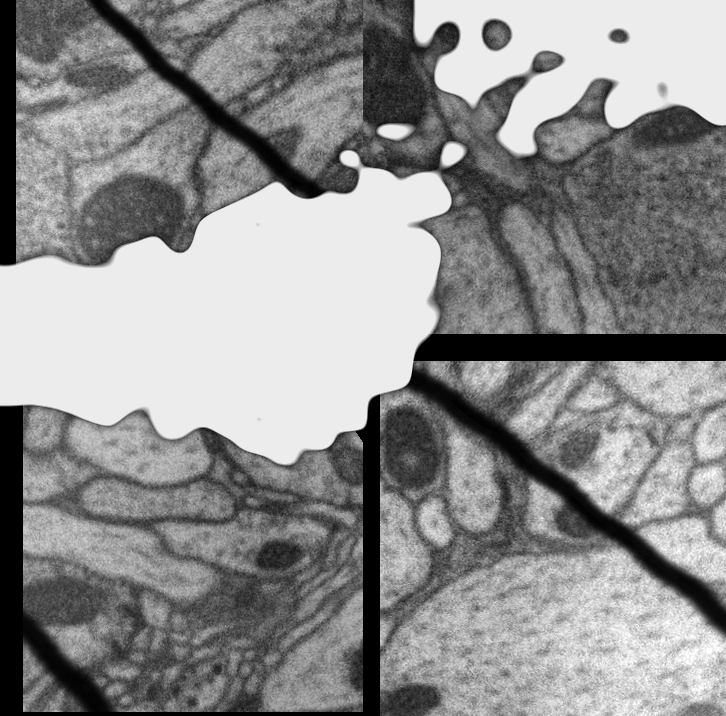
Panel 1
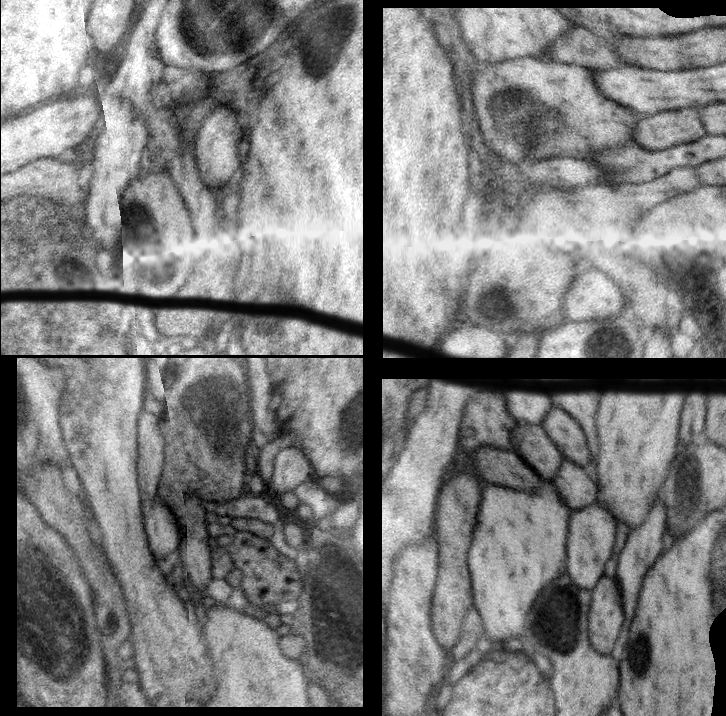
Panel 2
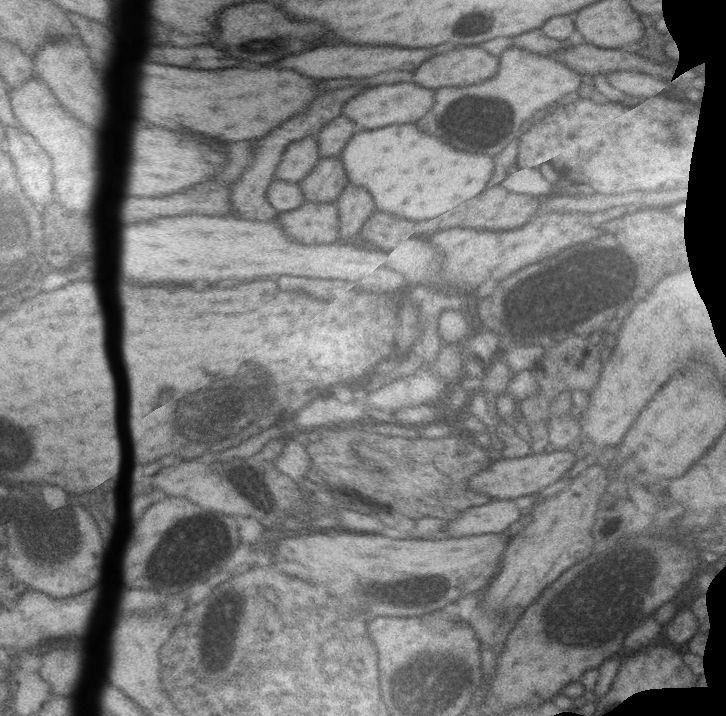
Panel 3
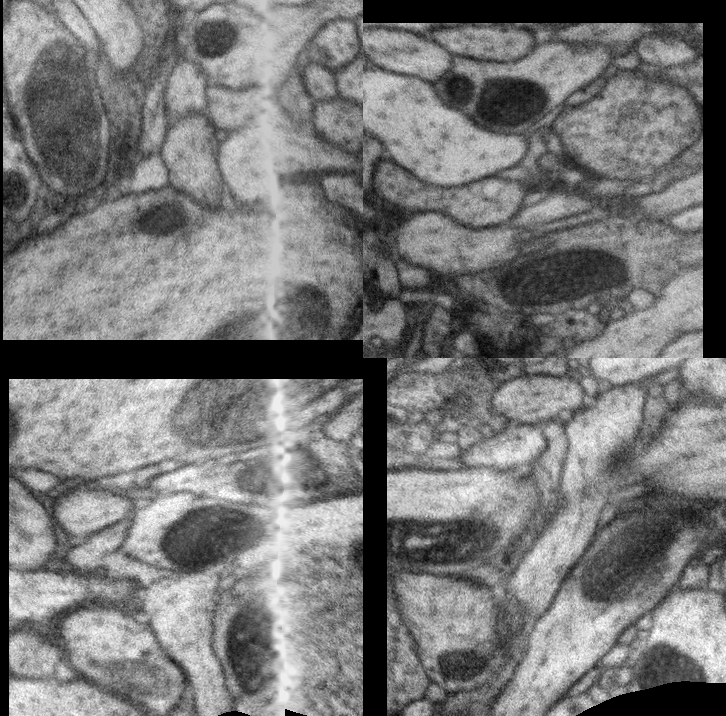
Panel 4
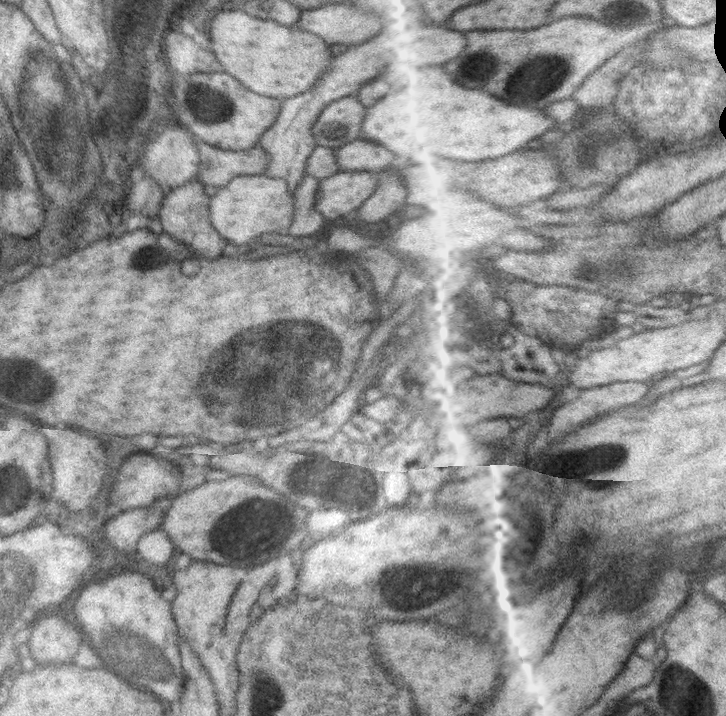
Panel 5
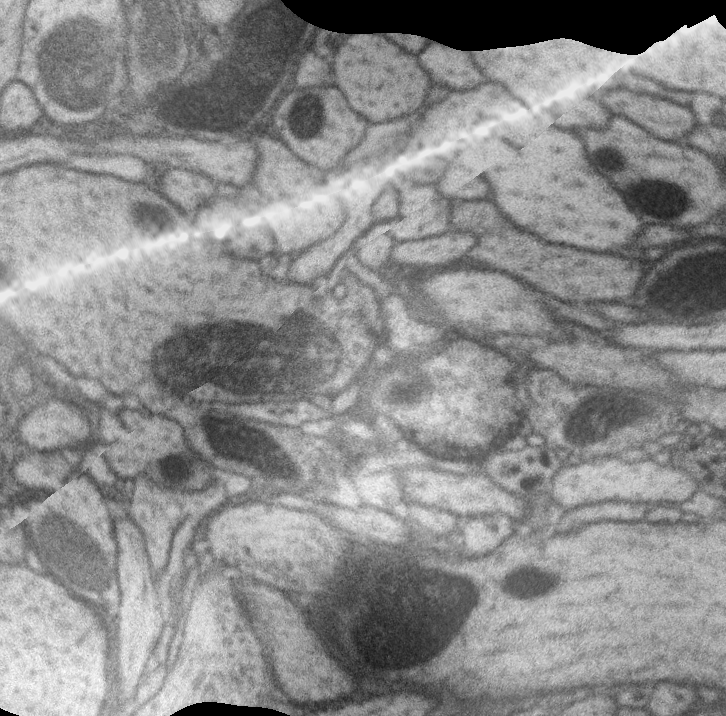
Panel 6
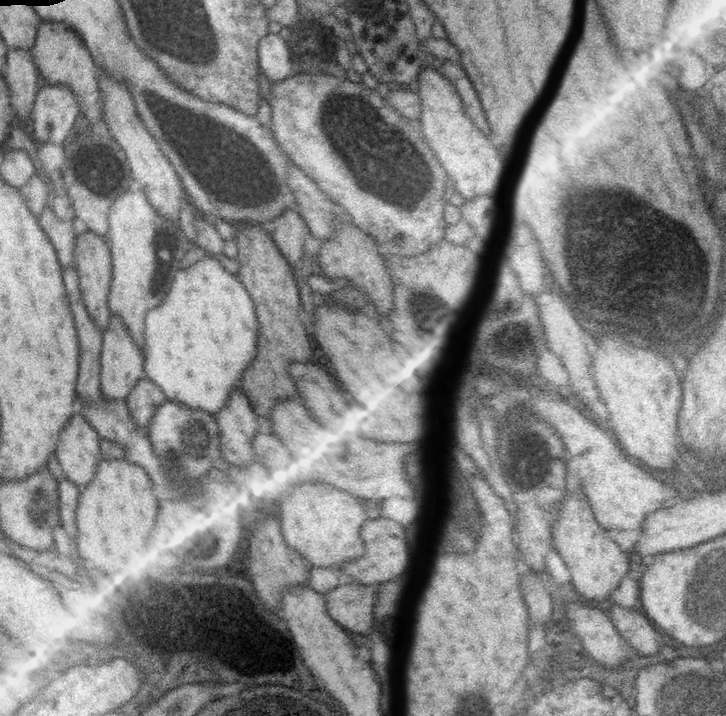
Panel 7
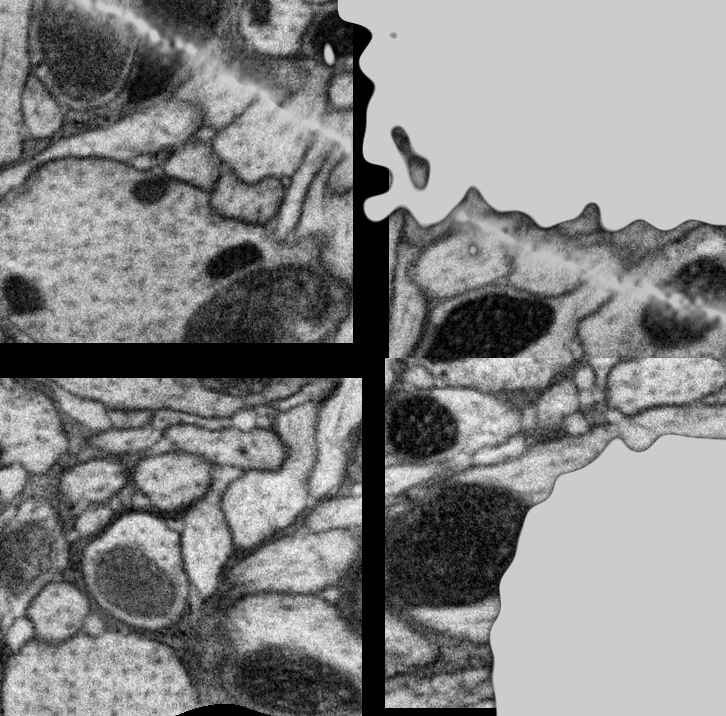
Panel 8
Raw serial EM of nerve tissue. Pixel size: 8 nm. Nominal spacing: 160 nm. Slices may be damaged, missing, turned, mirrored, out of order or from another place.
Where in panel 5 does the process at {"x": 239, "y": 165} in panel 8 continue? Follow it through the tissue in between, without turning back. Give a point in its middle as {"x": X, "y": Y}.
{"x": 256, "y": 204}

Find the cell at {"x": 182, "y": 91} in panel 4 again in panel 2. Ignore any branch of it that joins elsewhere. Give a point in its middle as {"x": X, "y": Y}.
{"x": 590, "y": 295}

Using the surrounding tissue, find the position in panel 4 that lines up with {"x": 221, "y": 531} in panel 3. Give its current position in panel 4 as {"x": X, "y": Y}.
{"x": 261, "y": 517}

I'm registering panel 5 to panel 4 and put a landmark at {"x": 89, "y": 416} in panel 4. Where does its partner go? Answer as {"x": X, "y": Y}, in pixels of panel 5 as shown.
{"x": 136, "y": 375}

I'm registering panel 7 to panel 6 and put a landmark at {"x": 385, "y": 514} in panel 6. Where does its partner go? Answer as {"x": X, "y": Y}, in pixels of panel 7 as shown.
{"x": 530, "y": 278}

